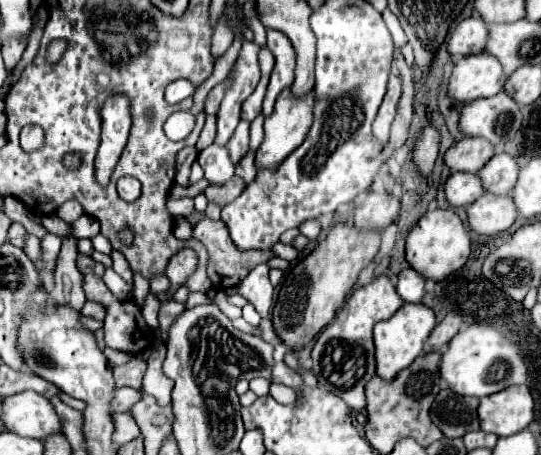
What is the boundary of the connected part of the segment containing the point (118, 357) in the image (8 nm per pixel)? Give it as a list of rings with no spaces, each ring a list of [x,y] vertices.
[[[105,347],[103,353],[105,353],[105,357],[109,359],[111,365],[125,365],[133,359],[131,353],[123,353],[123,351],[117,351],[117,349],[111,349],[111,347]]]

